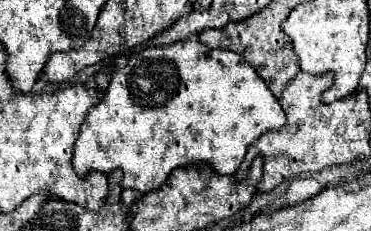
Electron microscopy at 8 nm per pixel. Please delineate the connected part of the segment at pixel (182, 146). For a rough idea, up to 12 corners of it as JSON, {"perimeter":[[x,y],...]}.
{"perimeter":[[192,38],[112,74],[72,164],[158,190],[284,128],[240,54]]}

